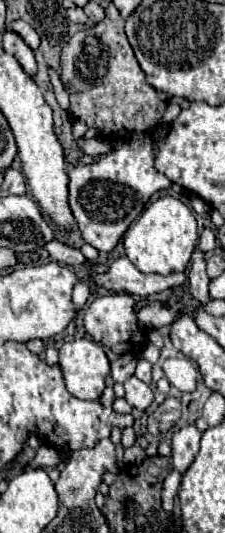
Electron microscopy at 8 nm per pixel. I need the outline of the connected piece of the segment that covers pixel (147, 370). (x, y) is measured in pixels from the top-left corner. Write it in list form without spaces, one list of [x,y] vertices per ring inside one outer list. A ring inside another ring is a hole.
[[[139,360],[137,362],[137,370],[135,370],[135,376],[139,378],[139,380],[143,380],[145,384],[151,384],[151,364],[147,362],[147,360]]]

